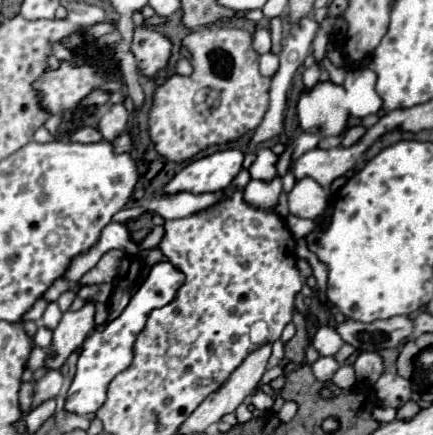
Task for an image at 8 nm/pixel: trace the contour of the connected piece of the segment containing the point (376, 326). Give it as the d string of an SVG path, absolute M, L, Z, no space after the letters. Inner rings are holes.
M393 316L389 320L375 320L371 324L343 320L335 326L343 342L351 344L359 352L379 352L385 348L395 348L413 330L407 316Z

